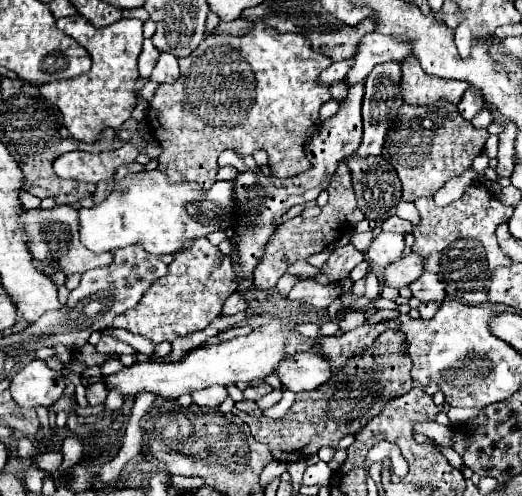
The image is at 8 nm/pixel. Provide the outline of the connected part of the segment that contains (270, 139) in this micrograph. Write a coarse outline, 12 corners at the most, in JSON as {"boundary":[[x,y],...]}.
{"boundary":[[261,21],[207,35],[149,101],[157,169],[217,181],[227,149],[275,177],[331,99],[331,63]]}

